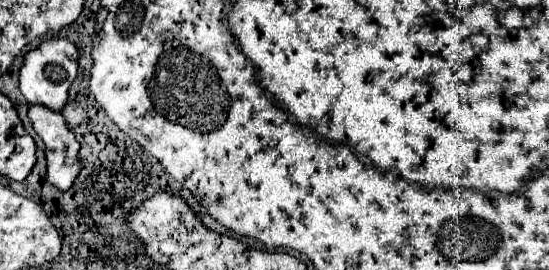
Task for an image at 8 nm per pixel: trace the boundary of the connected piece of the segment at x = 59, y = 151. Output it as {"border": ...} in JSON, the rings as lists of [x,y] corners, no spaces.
{"border":[[[31,105],[29,119],[33,129],[43,139],[47,151],[47,177],[49,181],[67,191],[79,175],[79,141],[69,131],[61,113],[47,109],[45,105]]]}

